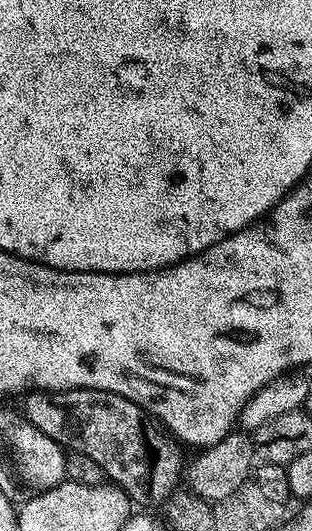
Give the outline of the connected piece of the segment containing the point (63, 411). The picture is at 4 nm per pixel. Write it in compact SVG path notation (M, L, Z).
M84 387L68 391L33 390L26 392L22 399L22 414L31 424L47 435L62 439L60 447L93 457L101 465L104 476L123 490L132 504L162 505L180 486L185 456L133 401L117 393Z

